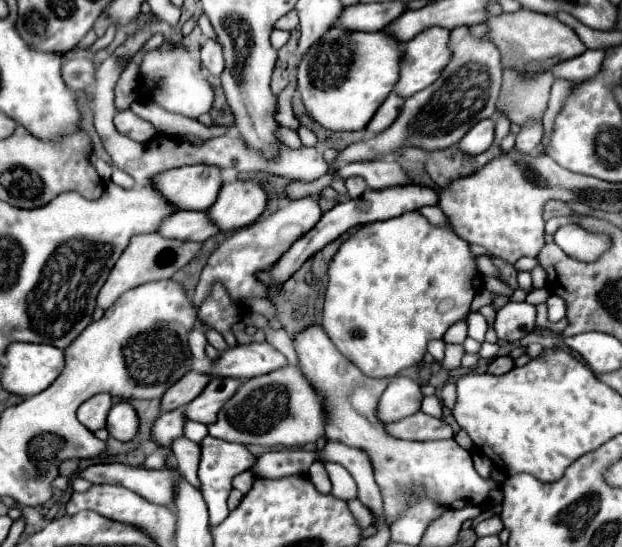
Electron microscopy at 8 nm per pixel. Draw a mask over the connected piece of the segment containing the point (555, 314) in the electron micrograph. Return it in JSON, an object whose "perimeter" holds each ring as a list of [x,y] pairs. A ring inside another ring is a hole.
{"perimeter":[[[551,294],[547,300],[547,306],[549,306],[549,320],[551,322],[559,322],[567,316],[567,302],[561,296]]]}

